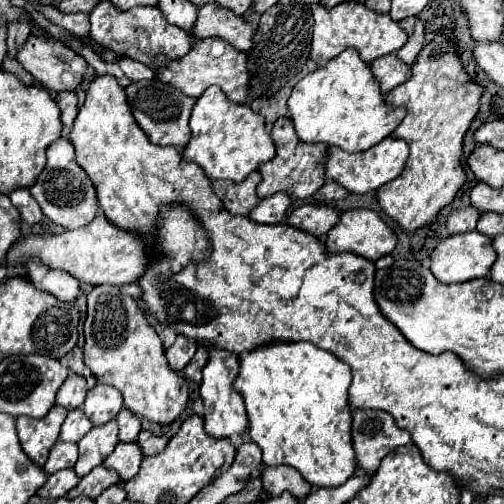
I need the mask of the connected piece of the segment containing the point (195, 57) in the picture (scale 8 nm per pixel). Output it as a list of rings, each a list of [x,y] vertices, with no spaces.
[[[217,37],[201,39],[191,47],[191,51],[183,59],[171,61],[171,65],[157,67],[155,71],[163,83],[181,89],[189,97],[201,97],[207,87],[219,85],[231,101],[235,103],[251,101],[251,73],[247,73],[247,55]]]

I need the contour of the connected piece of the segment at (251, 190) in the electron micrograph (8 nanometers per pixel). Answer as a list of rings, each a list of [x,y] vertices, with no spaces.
[[[255,171],[243,183],[231,181],[213,181],[213,193],[223,201],[225,209],[233,215],[249,215],[249,211],[261,201],[257,197],[257,185],[261,183],[261,175]]]

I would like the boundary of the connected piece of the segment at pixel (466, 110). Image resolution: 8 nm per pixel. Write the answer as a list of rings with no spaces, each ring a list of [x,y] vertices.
[[[435,35],[415,59],[411,79],[395,87],[385,99],[387,105],[407,109],[405,119],[391,137],[405,139],[411,155],[403,173],[395,181],[377,189],[377,199],[381,209],[407,233],[415,233],[425,223],[431,223],[437,213],[455,199],[465,183],[465,171],[461,165],[463,137],[479,111],[483,87],[467,75],[457,51],[459,47],[453,35]]]

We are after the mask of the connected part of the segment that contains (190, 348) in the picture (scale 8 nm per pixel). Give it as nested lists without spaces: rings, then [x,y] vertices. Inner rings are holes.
[[[185,341],[187,345],[181,345],[181,343],[175,343],[167,349],[167,359],[169,359],[169,365],[171,369],[175,371],[183,371],[185,365],[193,359],[195,351],[197,351],[197,343],[195,341]]]

